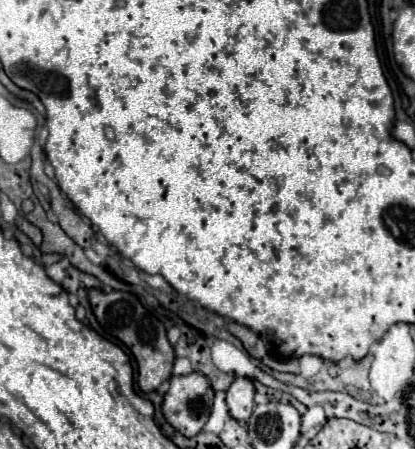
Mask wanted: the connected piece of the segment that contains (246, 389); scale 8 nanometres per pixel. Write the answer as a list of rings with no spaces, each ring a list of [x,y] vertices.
[[[236,378],[226,390],[226,404],[238,422],[246,422],[254,410],[254,384],[248,378]]]

